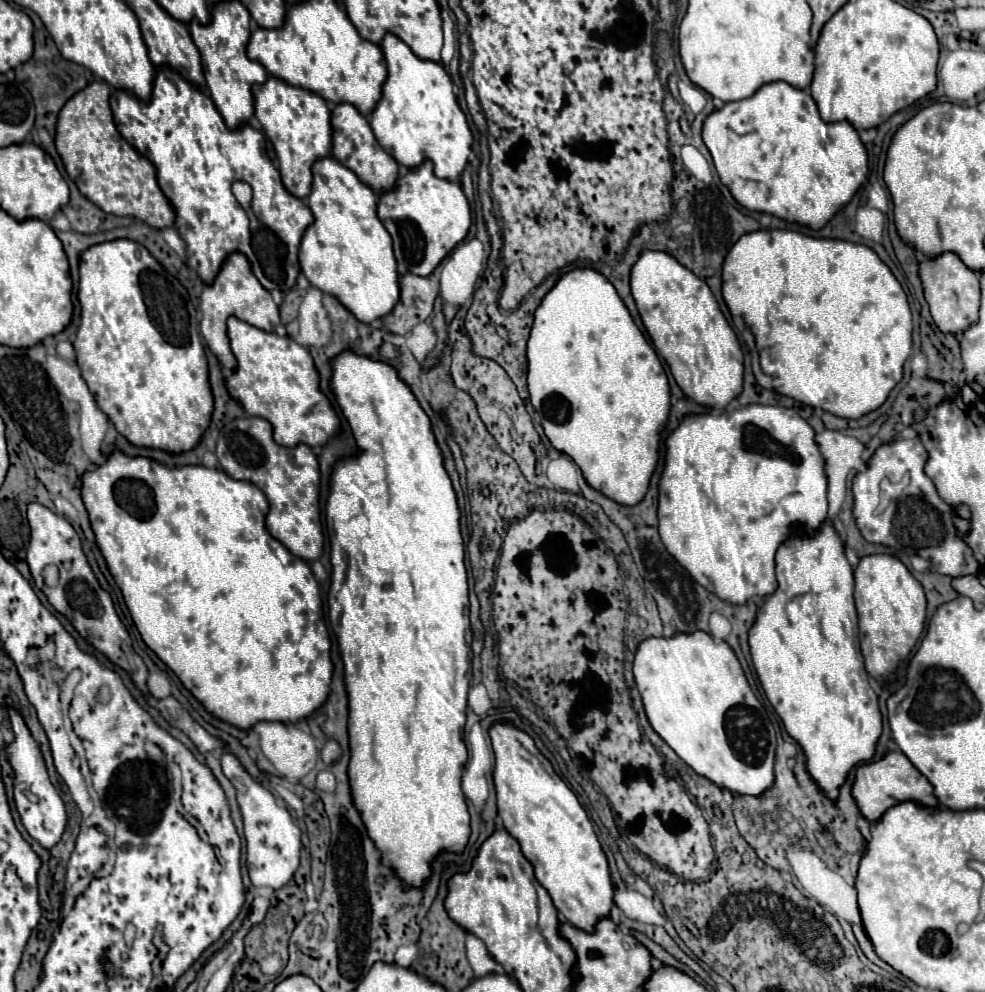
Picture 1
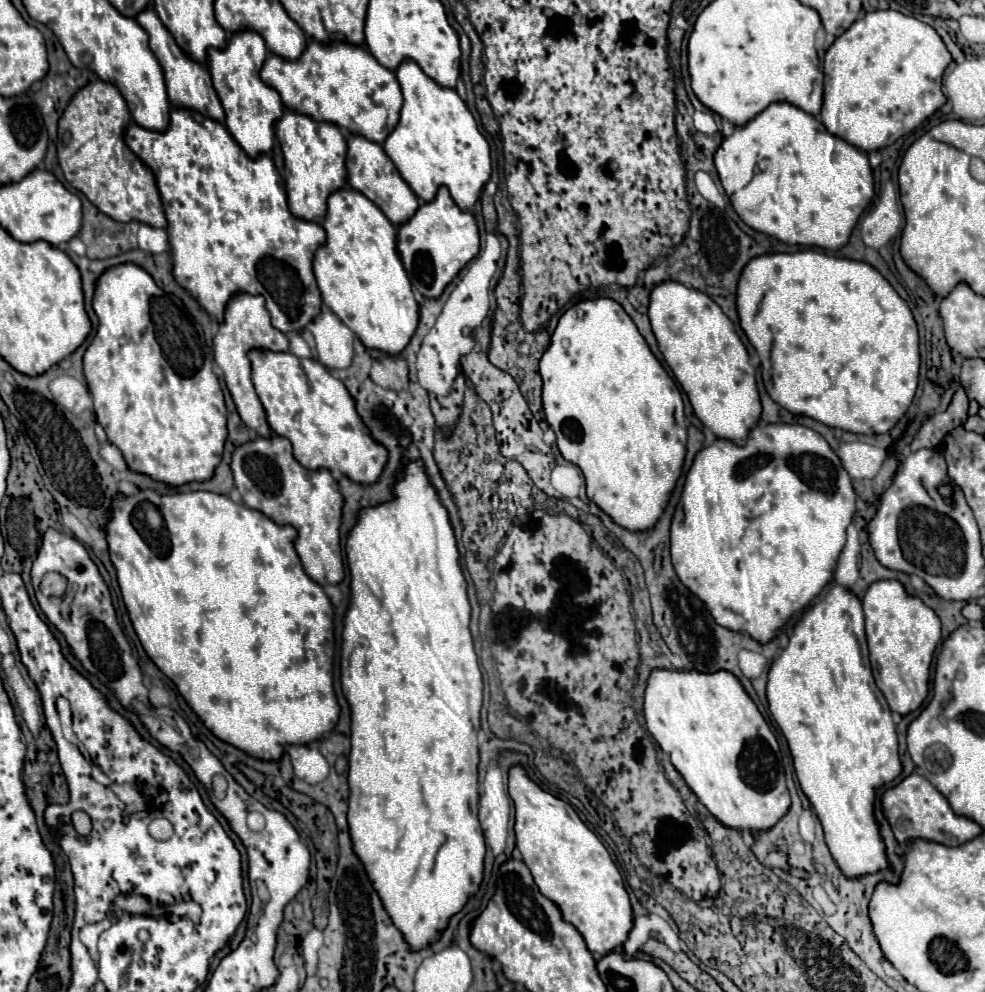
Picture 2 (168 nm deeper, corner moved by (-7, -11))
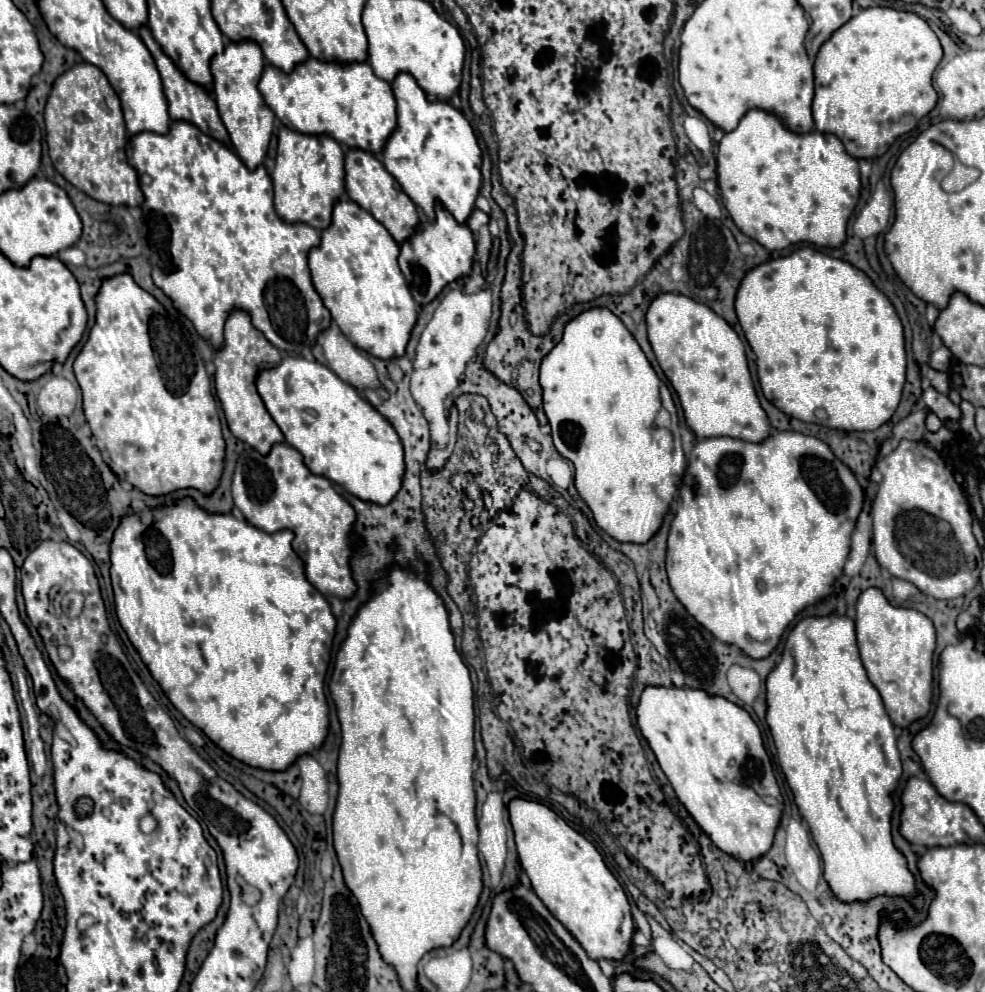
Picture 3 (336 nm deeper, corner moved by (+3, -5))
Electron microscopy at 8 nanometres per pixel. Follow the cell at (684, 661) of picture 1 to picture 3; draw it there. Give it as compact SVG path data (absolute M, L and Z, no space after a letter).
M646 686L638 704L638 728L656 754L678 800L720 850L744 862L754 862L770 850L784 808L782 794L764 750L760 728L744 708L718 694L688 686Z

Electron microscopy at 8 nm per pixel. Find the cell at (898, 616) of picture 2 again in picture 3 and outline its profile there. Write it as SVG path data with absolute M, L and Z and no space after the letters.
M868 588L856 602L856 638L862 664L884 700L890 720L906 728L912 720L922 718L932 700L932 656L936 648L932 622L914 608L892 606L880 588Z

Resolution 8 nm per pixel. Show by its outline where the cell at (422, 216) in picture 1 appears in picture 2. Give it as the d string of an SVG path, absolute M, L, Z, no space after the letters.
M446 186L436 198L422 204L418 212L398 228L398 250L414 290L422 298L440 298L444 288L458 276L458 272L480 252L480 234L472 212L462 212Z

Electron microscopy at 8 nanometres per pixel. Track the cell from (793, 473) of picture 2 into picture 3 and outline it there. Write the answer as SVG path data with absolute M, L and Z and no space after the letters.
M784 430L784 432L770 434L766 440L758 444L734 440L734 438L704 438L694 446L688 458L688 468L680 486L680 506L676 510L676 516L668 532L666 572L668 572L672 592L684 604L688 614L692 614L718 640L738 646L744 654L752 658L766 658L778 646L782 632L796 618L796 614L802 608L818 602L820 598L826 598L832 592L832 584L842 574L846 556L850 552L850 536L854 532L856 518L862 510L862 500L864 500L864 492L856 476L852 474L852 470L834 456L828 444L824 444L814 436L804 436L800 432Z

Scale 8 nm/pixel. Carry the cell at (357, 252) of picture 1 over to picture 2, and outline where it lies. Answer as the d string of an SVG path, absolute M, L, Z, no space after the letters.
M342 188L328 198L324 230L328 240L314 256L314 276L324 304L366 348L400 354L418 326L418 304L398 256L396 226L366 196Z

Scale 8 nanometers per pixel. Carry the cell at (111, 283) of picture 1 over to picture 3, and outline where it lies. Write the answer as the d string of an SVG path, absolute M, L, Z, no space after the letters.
M130 274L104 278L96 294L96 324L74 360L74 372L82 388L86 420L114 474L150 496L178 488L198 488L210 494L216 488L224 464L224 438L202 356L182 324L172 320L152 294L136 286Z

